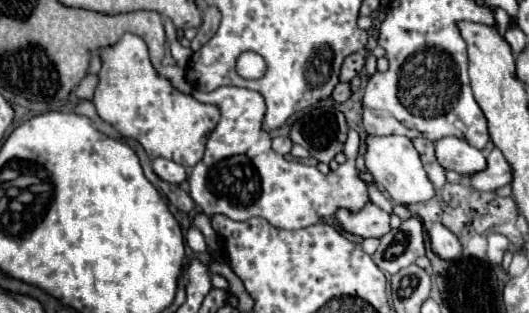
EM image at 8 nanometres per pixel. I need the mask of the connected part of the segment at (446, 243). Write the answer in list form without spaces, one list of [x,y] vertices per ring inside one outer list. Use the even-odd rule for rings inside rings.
[[[435,223],[429,229],[429,237],[431,237],[431,249],[447,261],[453,261],[457,257],[461,257],[463,245],[459,241],[459,237],[455,233],[451,233],[443,223]]]

